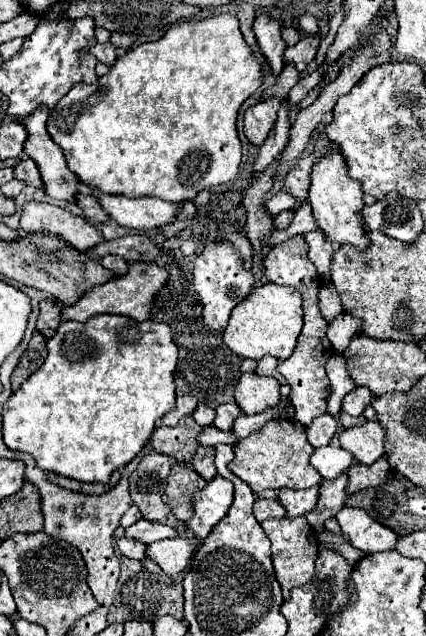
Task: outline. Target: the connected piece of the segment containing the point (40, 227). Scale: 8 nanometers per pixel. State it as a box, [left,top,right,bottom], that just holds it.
[20,201,102,253]

